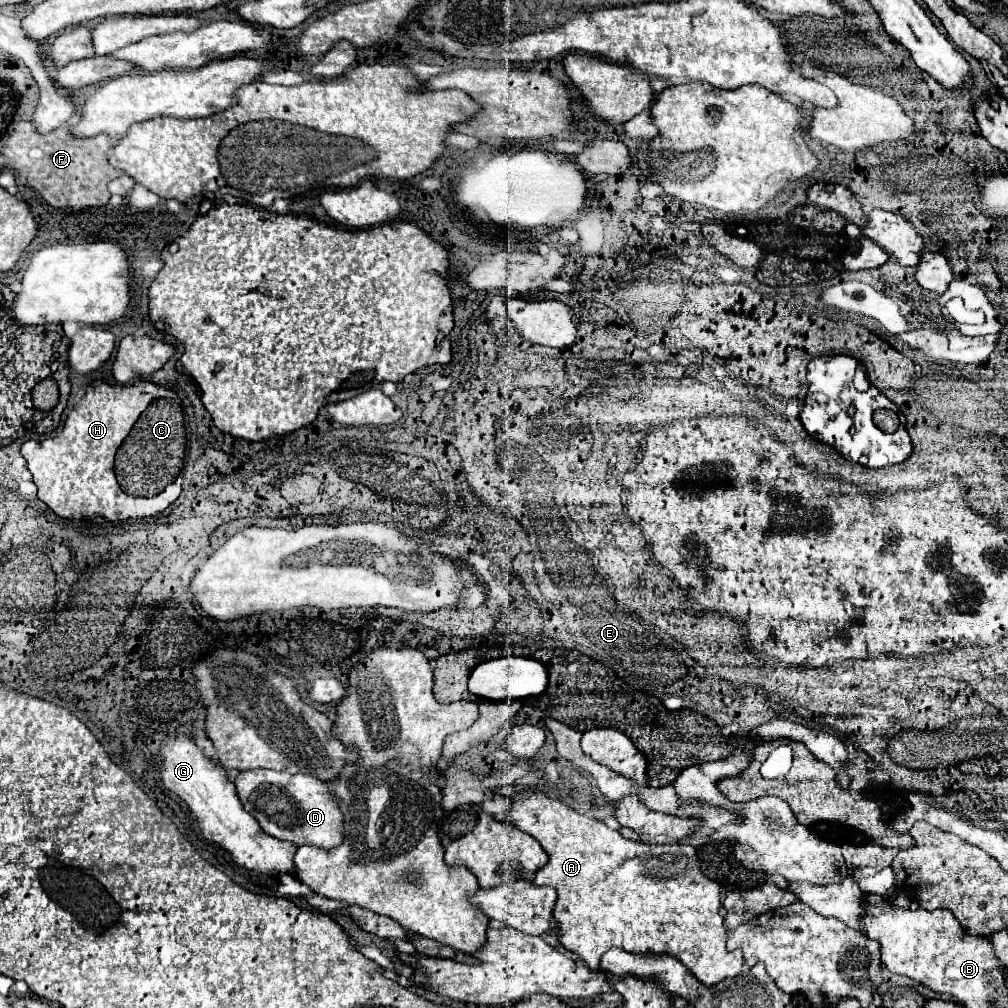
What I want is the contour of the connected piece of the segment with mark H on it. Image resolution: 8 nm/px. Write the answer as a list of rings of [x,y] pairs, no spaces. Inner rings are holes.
[[[137,381],[133,385],[89,385],[83,399],[71,409],[65,427],[57,437],[43,441],[31,439],[21,447],[29,471],[33,473],[33,483],[39,487],[37,497],[65,519],[125,521],[131,517],[151,517],[167,509],[181,493],[181,475],[175,481],[169,481],[167,475],[163,479],[159,473],[149,481],[151,489],[143,491],[143,495],[129,495],[119,487],[113,473],[113,457],[121,441],[129,435],[147,405],[161,395],[163,387],[151,381]],[[145,493],[151,497],[145,497]]]

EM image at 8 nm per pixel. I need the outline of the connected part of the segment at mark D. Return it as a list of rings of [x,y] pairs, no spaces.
[[[251,769],[251,771],[241,771],[235,779],[235,789],[237,795],[241,795],[241,803],[243,807],[259,821],[261,829],[271,835],[277,837],[281,841],[291,841],[297,847],[301,845],[317,845],[323,849],[333,849],[341,843],[341,825],[343,825],[343,817],[339,811],[339,805],[331,799],[327,785],[323,781],[319,781],[313,775],[305,775],[305,773],[297,773],[291,775],[287,771],[271,771],[271,769]]]

